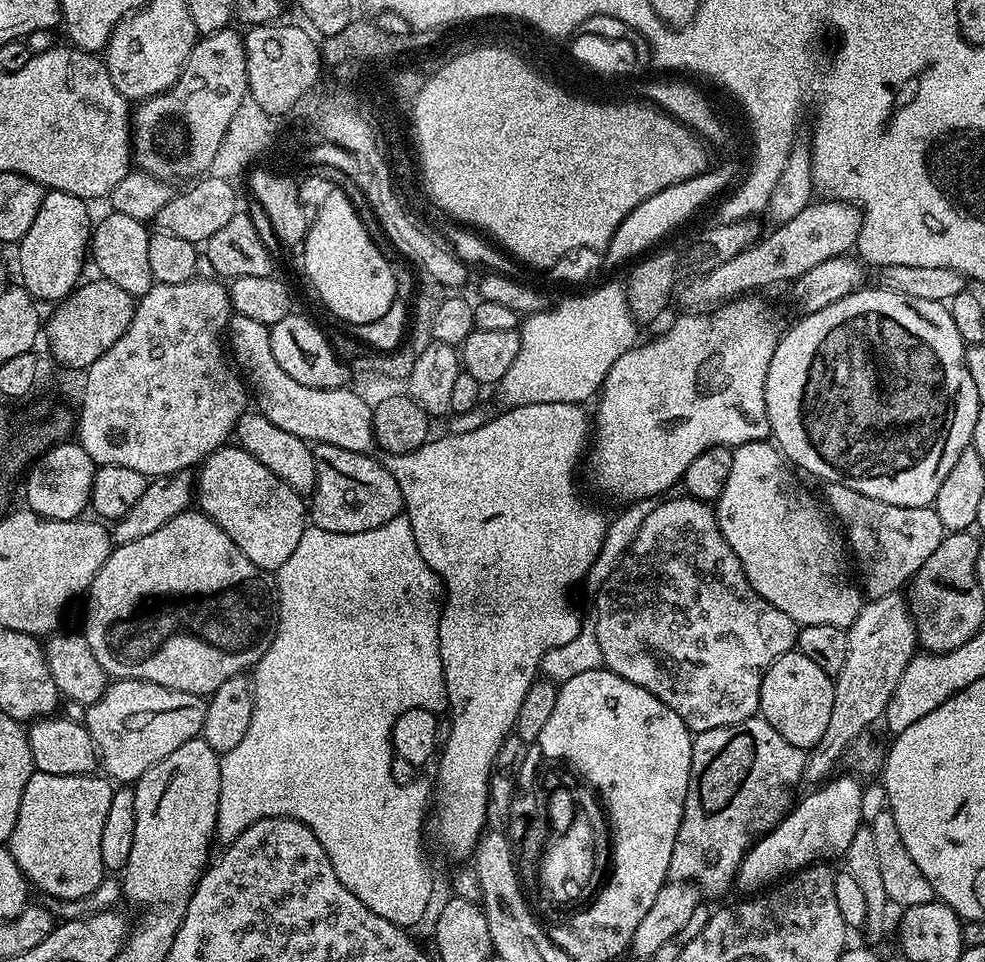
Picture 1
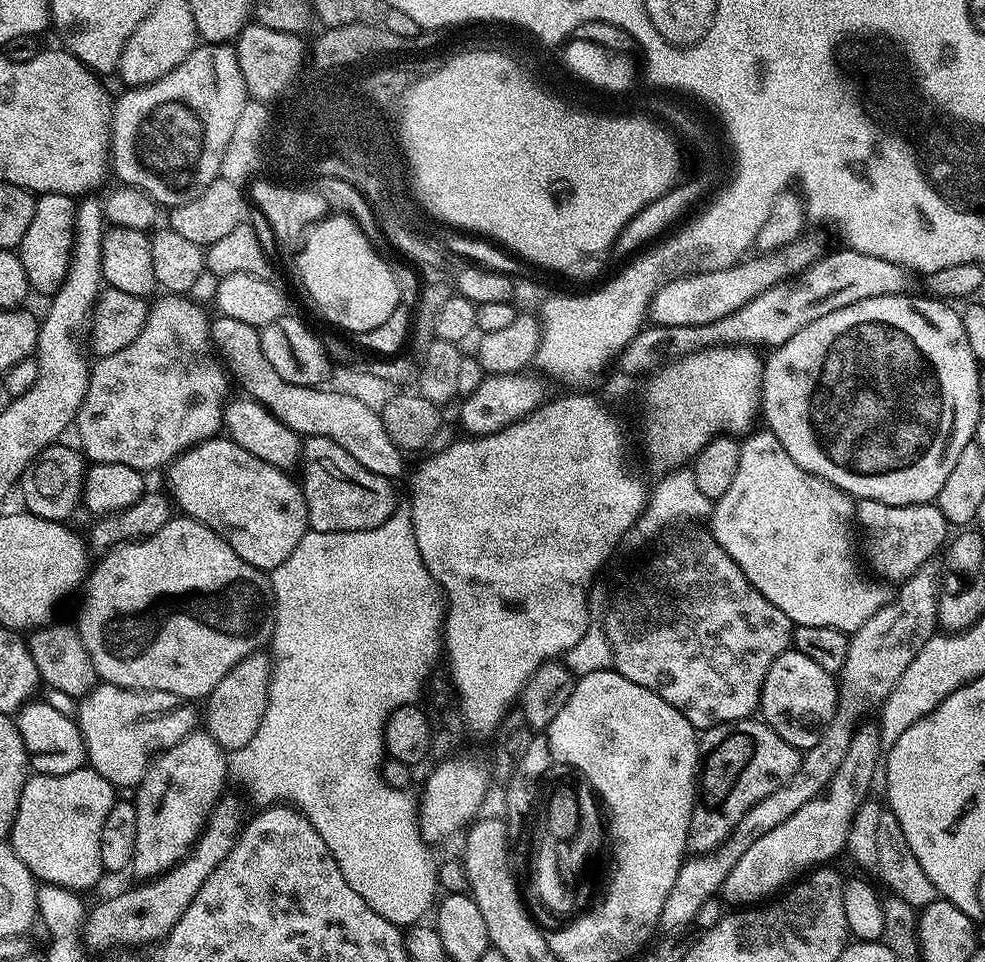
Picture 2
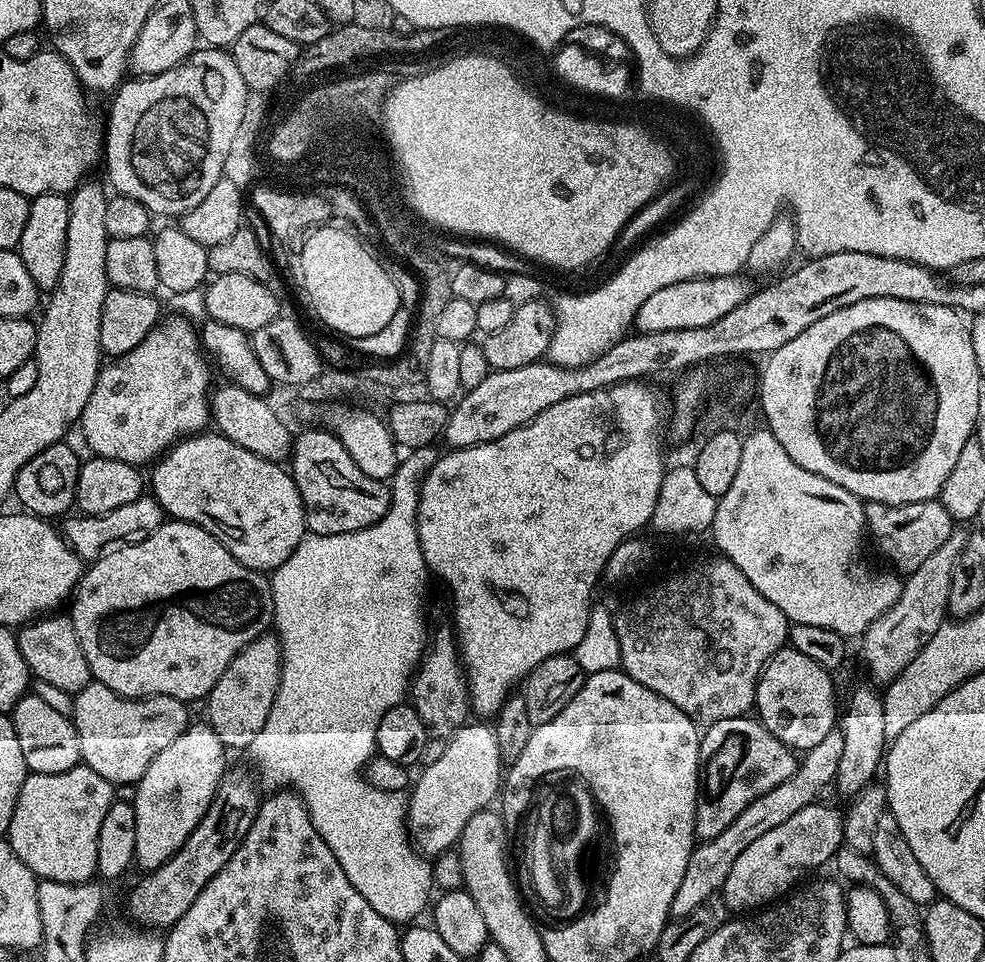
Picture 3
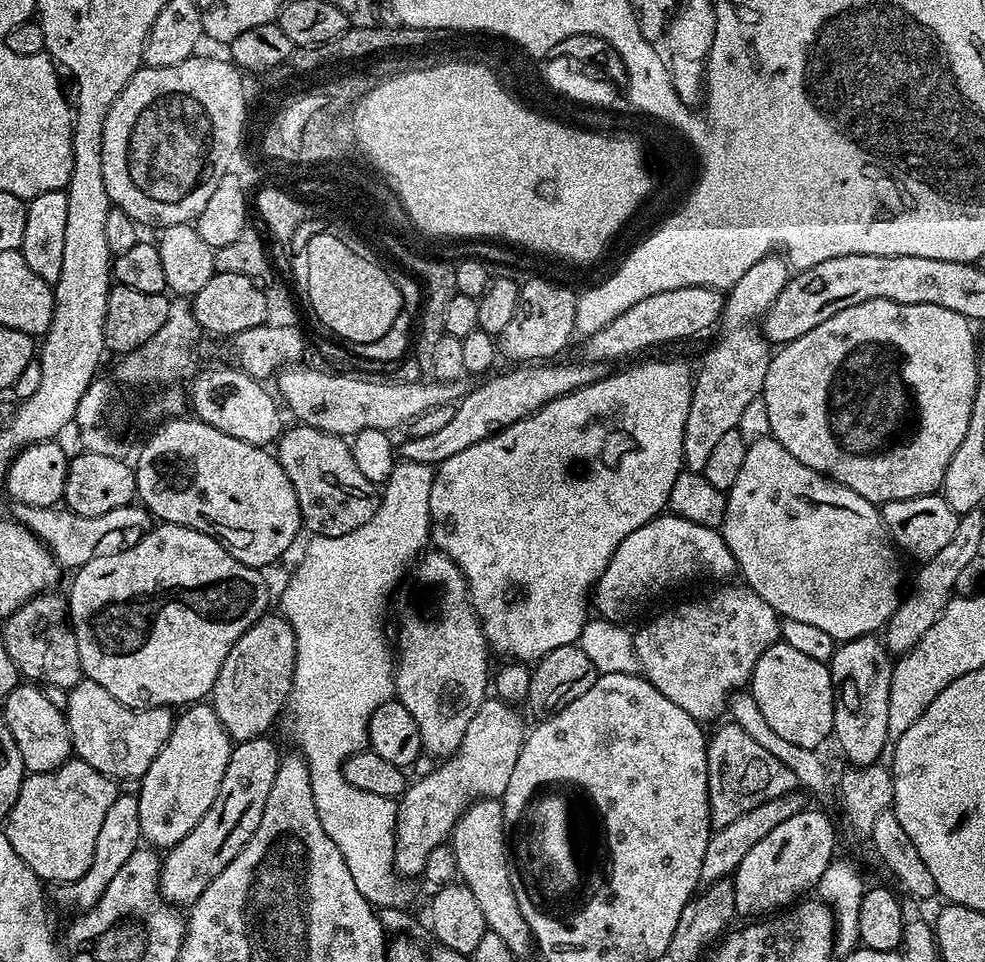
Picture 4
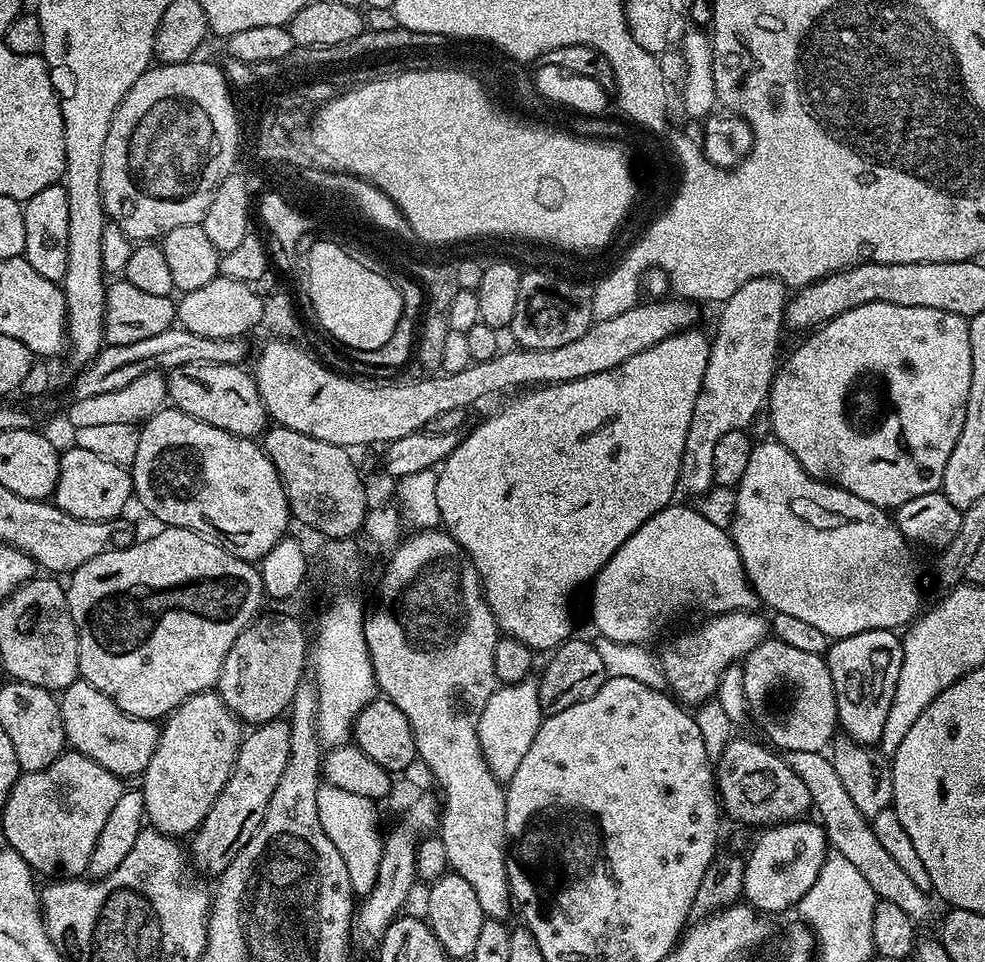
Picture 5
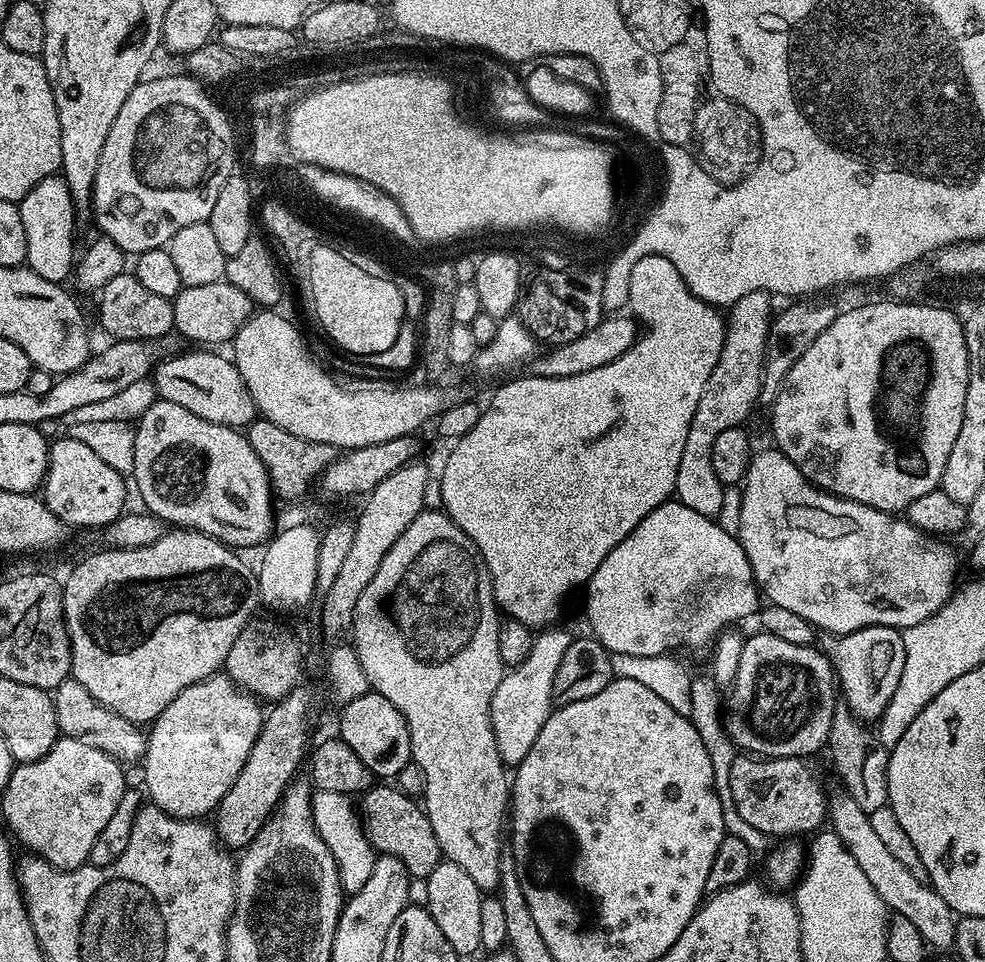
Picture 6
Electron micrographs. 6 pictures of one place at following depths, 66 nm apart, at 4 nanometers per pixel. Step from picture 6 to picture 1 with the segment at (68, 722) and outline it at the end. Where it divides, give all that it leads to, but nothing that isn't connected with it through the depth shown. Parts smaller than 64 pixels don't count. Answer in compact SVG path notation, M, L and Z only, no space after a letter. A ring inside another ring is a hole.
M116 678L109 683L102 698L98 698L98 702L87 705L85 712L88 713L82 716L82 720L96 747L99 763L102 768L105 768L103 771L113 781L135 782L142 774L146 774L146 770L150 770L155 764L162 762L162 758L174 754L174 750L178 750L178 746L197 739L203 733L206 722L206 700L205 697L186 694L182 690L170 690L166 686L158 686L154 682Z

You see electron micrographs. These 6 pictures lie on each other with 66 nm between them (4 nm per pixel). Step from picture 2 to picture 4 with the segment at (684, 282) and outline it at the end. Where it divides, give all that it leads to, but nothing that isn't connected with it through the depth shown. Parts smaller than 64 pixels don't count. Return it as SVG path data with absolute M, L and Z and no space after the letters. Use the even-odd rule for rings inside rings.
M686 286L678 290L662 290L658 294L650 294L650 298L634 302L634 306L626 310L626 314L618 314L614 322L587 337L583 341L583 359L589 364L608 364L612 360L622 359L623 356L637 357L634 355L654 347L655 344L672 344L675 340L700 336L707 328L715 329L721 323L724 297L725 293L721 289L704 286Z

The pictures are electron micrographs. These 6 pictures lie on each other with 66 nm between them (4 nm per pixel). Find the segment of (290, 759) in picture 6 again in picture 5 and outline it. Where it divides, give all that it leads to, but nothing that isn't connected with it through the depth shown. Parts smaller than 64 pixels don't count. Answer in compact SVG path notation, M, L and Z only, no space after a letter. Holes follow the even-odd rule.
M281 718L265 724L257 724L249 732L252 733L249 736L247 733L240 741L240 749L236 755L232 773L226 786L222 786L222 794L218 794L218 798L214 798L214 806L210 806L206 818L190 836L190 841L192 840L191 863L195 867L197 864L202 871L209 872L212 878L219 877L220 873L226 870L226 866L230 866L230 862L234 862L234 858L240 853L242 846L246 846L246 842L250 842L250 838L254 838L258 826L262 826L264 815L270 806L270 798L273 796L275 788L278 787L278 781L281 780L283 771L286 770L286 761L290 759L291 730L287 719Z

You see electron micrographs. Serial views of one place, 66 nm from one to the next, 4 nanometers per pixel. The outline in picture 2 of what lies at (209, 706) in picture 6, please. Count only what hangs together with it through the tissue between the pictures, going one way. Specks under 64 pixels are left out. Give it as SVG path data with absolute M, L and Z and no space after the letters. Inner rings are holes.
M204 730L190 733L185 740L178 742L174 747L169 748L167 752L161 752L159 756L155 757L148 772L144 775L144 779L140 781L134 792L134 803L138 814L138 838L134 838L134 858L132 859L131 871L133 873L137 872L140 878L157 878L164 875L165 872L169 872L180 860L184 859L192 851L196 841L199 840L200 833L204 831L204 823L207 822L209 814L214 810L214 806L225 795L224 780L227 781L228 779L228 765L225 753L214 742L214 738L210 738L207 731Z

